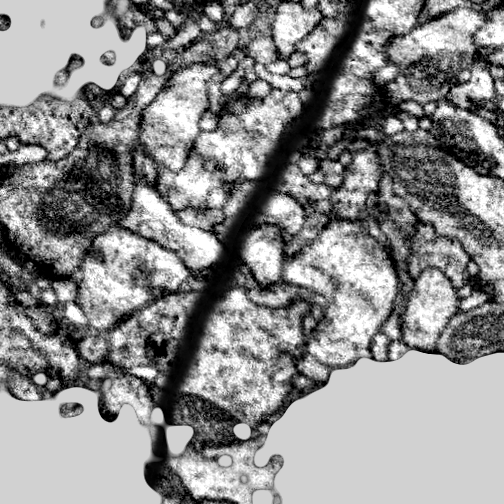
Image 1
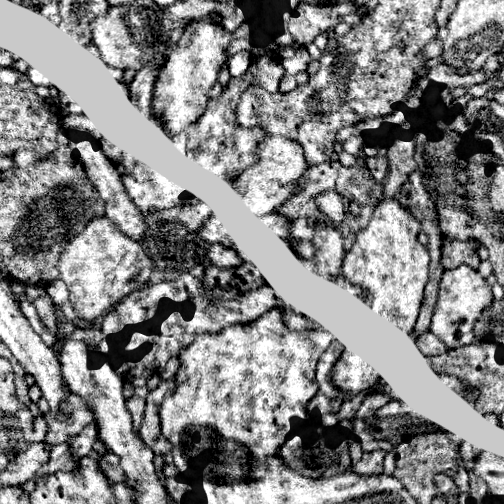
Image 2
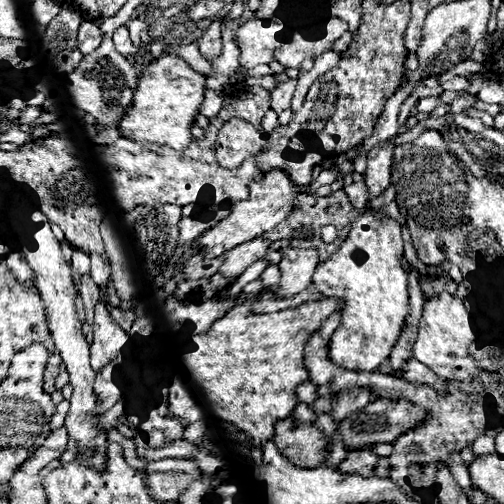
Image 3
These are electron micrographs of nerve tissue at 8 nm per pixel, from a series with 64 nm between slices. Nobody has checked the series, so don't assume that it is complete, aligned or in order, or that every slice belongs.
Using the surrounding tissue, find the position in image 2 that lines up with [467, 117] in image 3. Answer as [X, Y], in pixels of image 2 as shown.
[501, 106]

